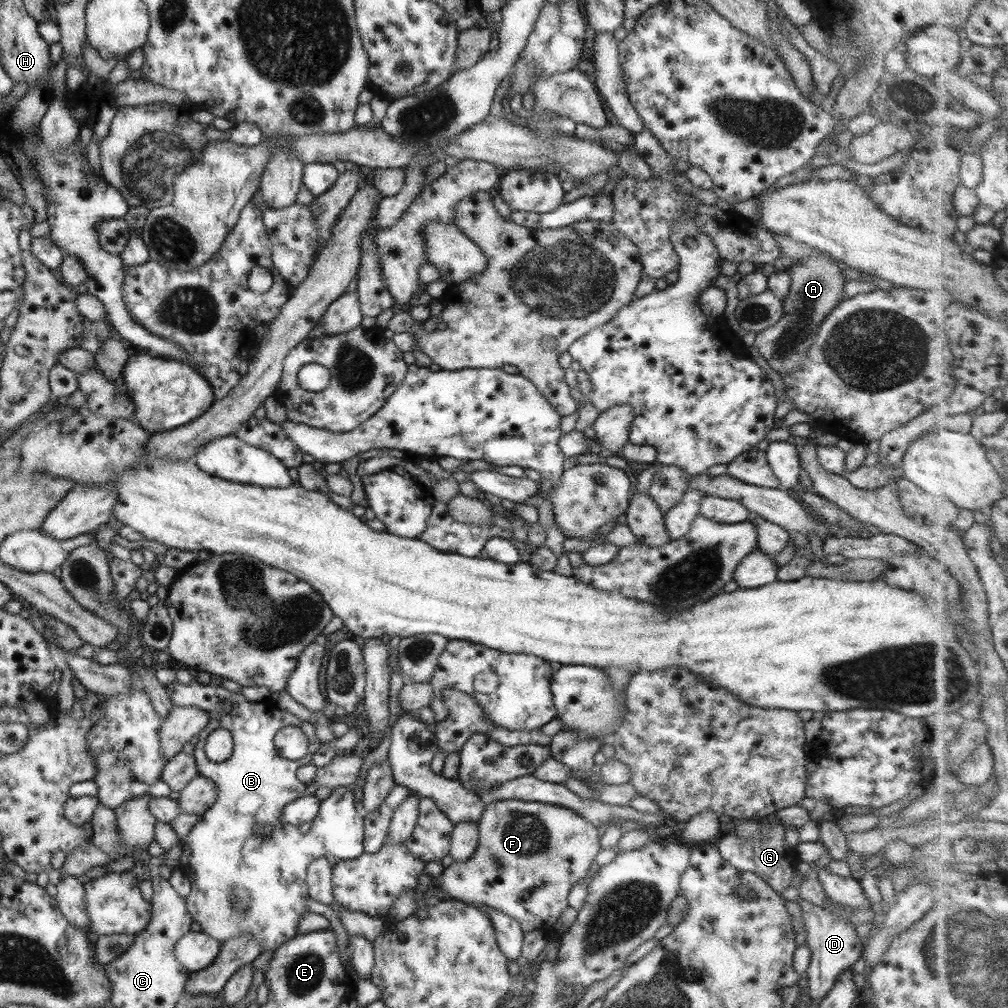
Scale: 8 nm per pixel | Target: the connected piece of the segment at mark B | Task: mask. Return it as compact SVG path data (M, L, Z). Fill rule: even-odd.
M194 679L188 684L172 681L165 685L167 698L173 707L192 706L204 710L210 720L197 734L194 744L193 760L195 770L199 775L212 780L217 790L217 798L202 815L197 817L193 828L180 839L182 848L176 868L189 880L190 891L186 897L186 909L193 921L199 924L200 931L218 942L218 946L230 938L246 936L258 942L260 952L273 952L282 942L293 938L297 932L299 919L309 910L305 903L308 898L308 888L305 882L309 863L324 855L331 855L337 860L353 860L362 853L363 815L355 808L354 795L346 786L333 788L328 798L320 802L315 818L307 833L301 833L296 826L287 825L280 820L279 815L285 804L296 798L303 797L306 784L295 778L295 770L303 764L310 764L312 756L318 749L319 742L315 737L314 722L301 721L288 711L280 710L272 701L250 702L238 692L230 692L220 685L203 685ZM223 700L232 702L229 712L220 710L218 704ZM284 726L297 726L308 738L308 751L299 760L281 758L272 743L275 733ZM215 728L224 728L232 734L232 754L223 762L209 762L203 747L207 735ZM270 826L270 833L262 836L260 828Z

